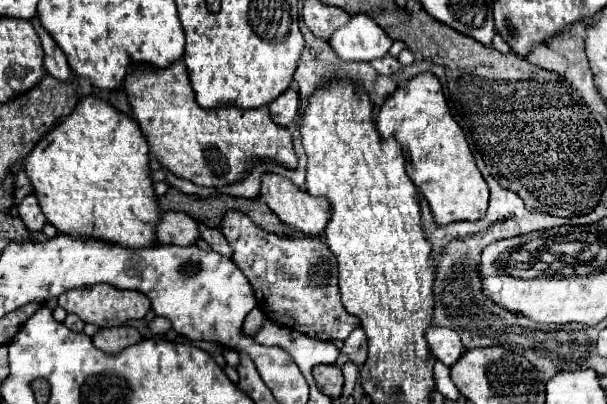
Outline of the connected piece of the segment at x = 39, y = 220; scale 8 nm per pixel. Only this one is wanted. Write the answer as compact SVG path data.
M28 195L28 197L22 199L22 203L18 205L18 215L28 225L28 229L34 231L34 233L42 233L44 225L48 223L40 205L38 205L36 195Z

